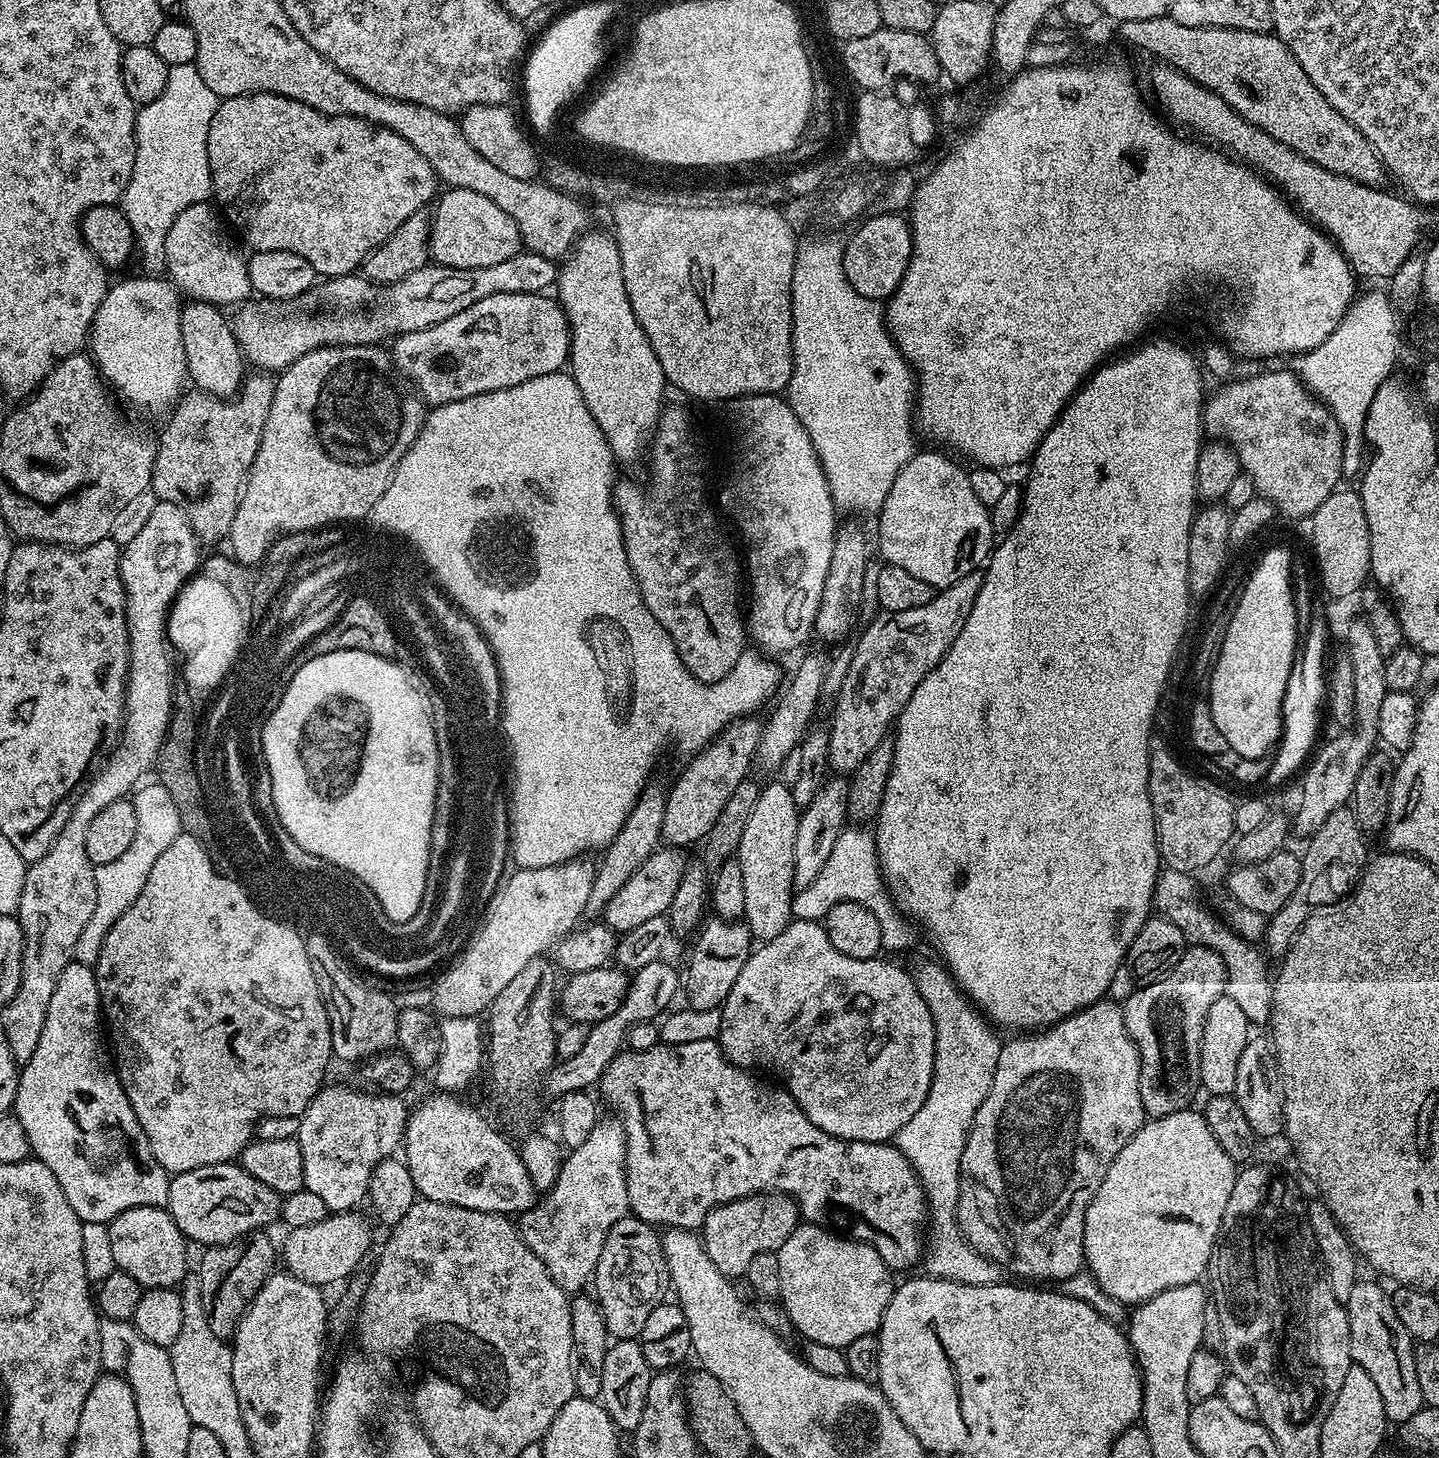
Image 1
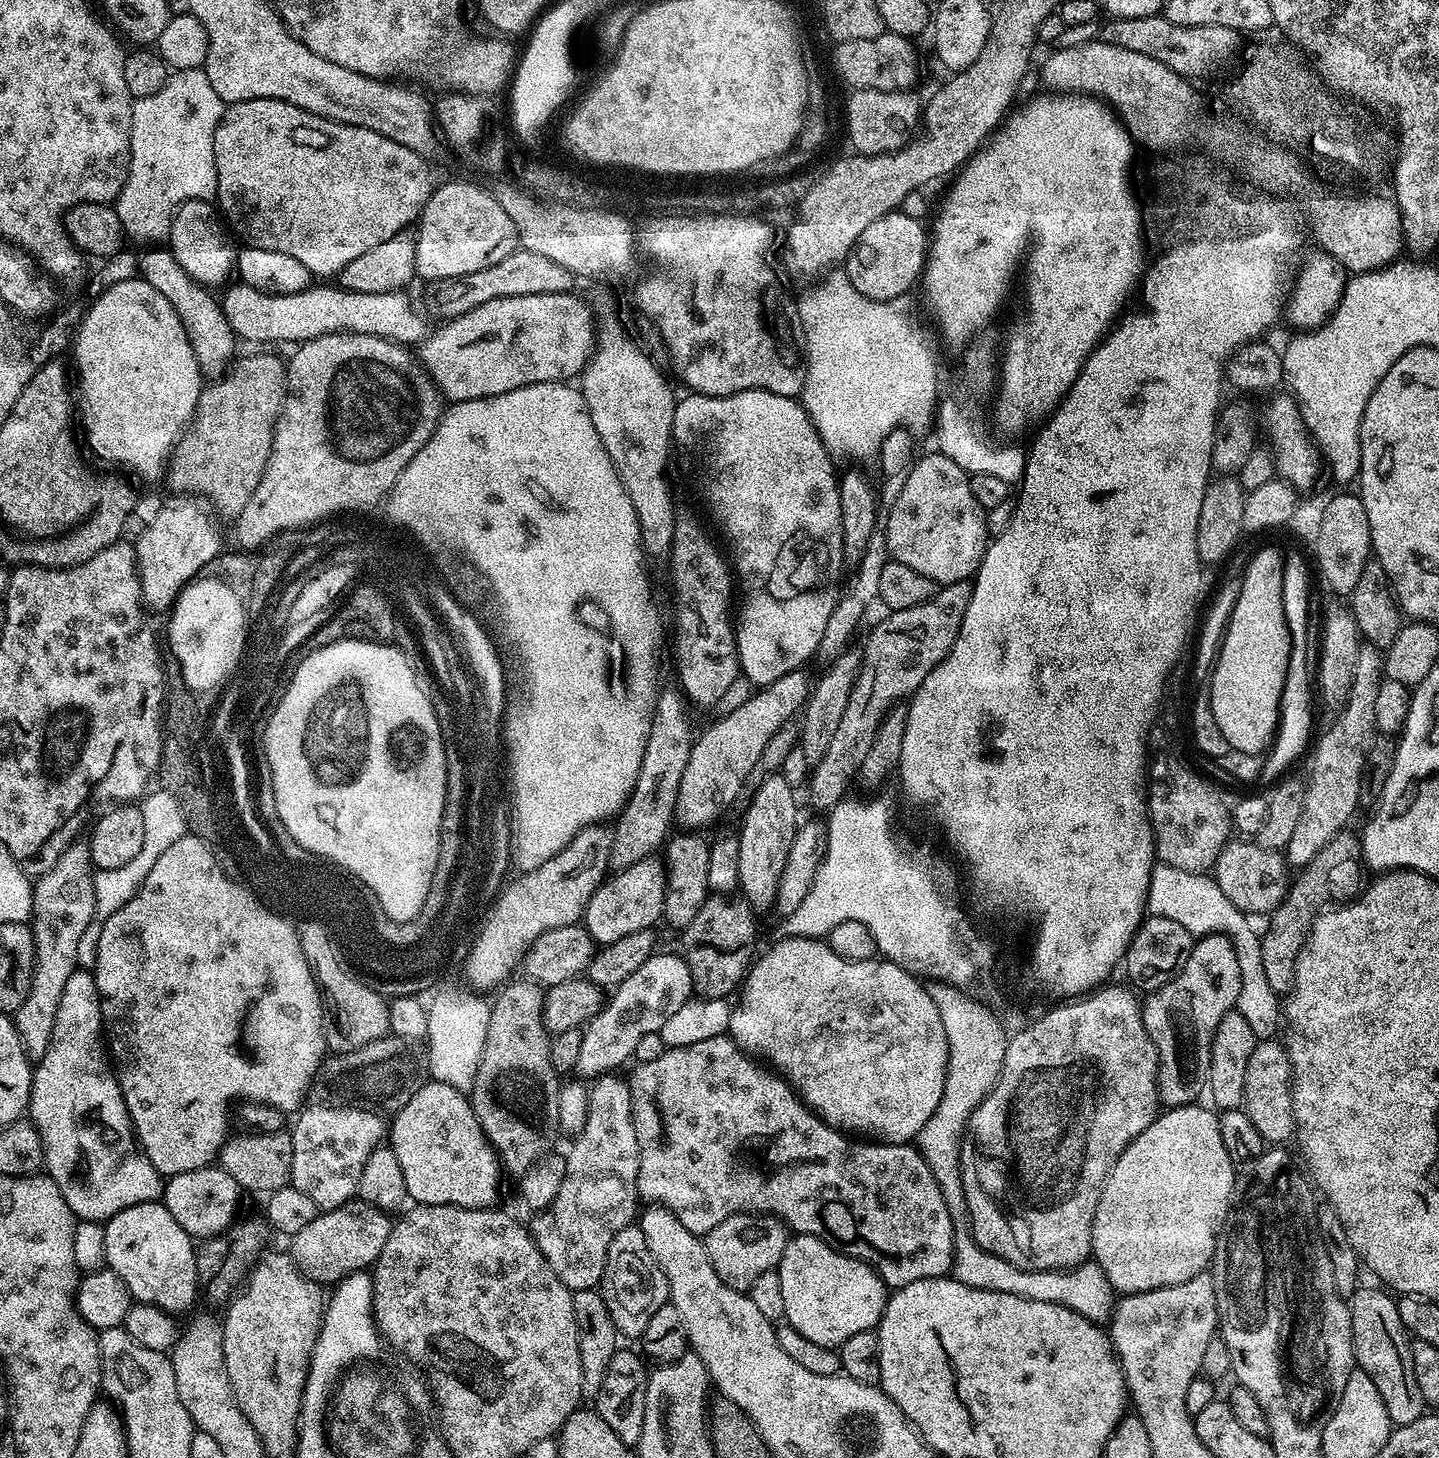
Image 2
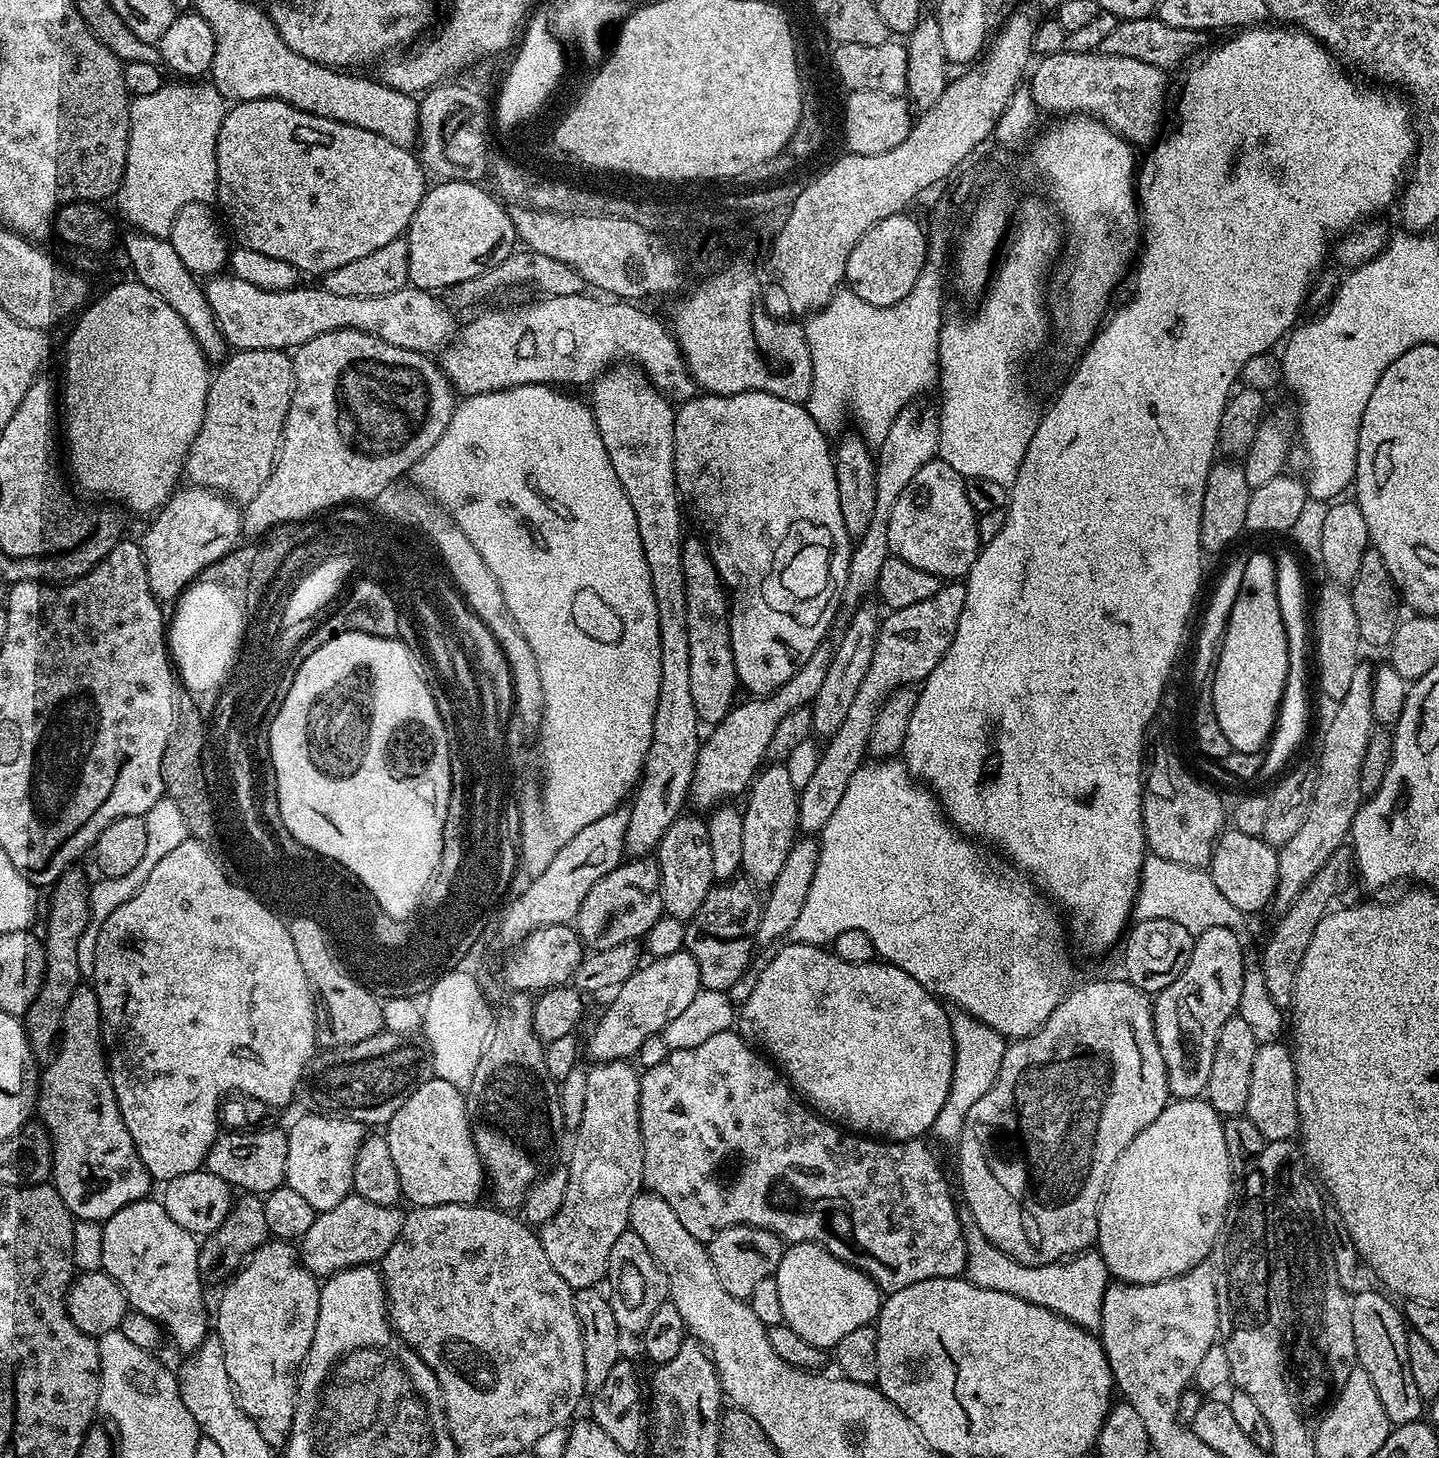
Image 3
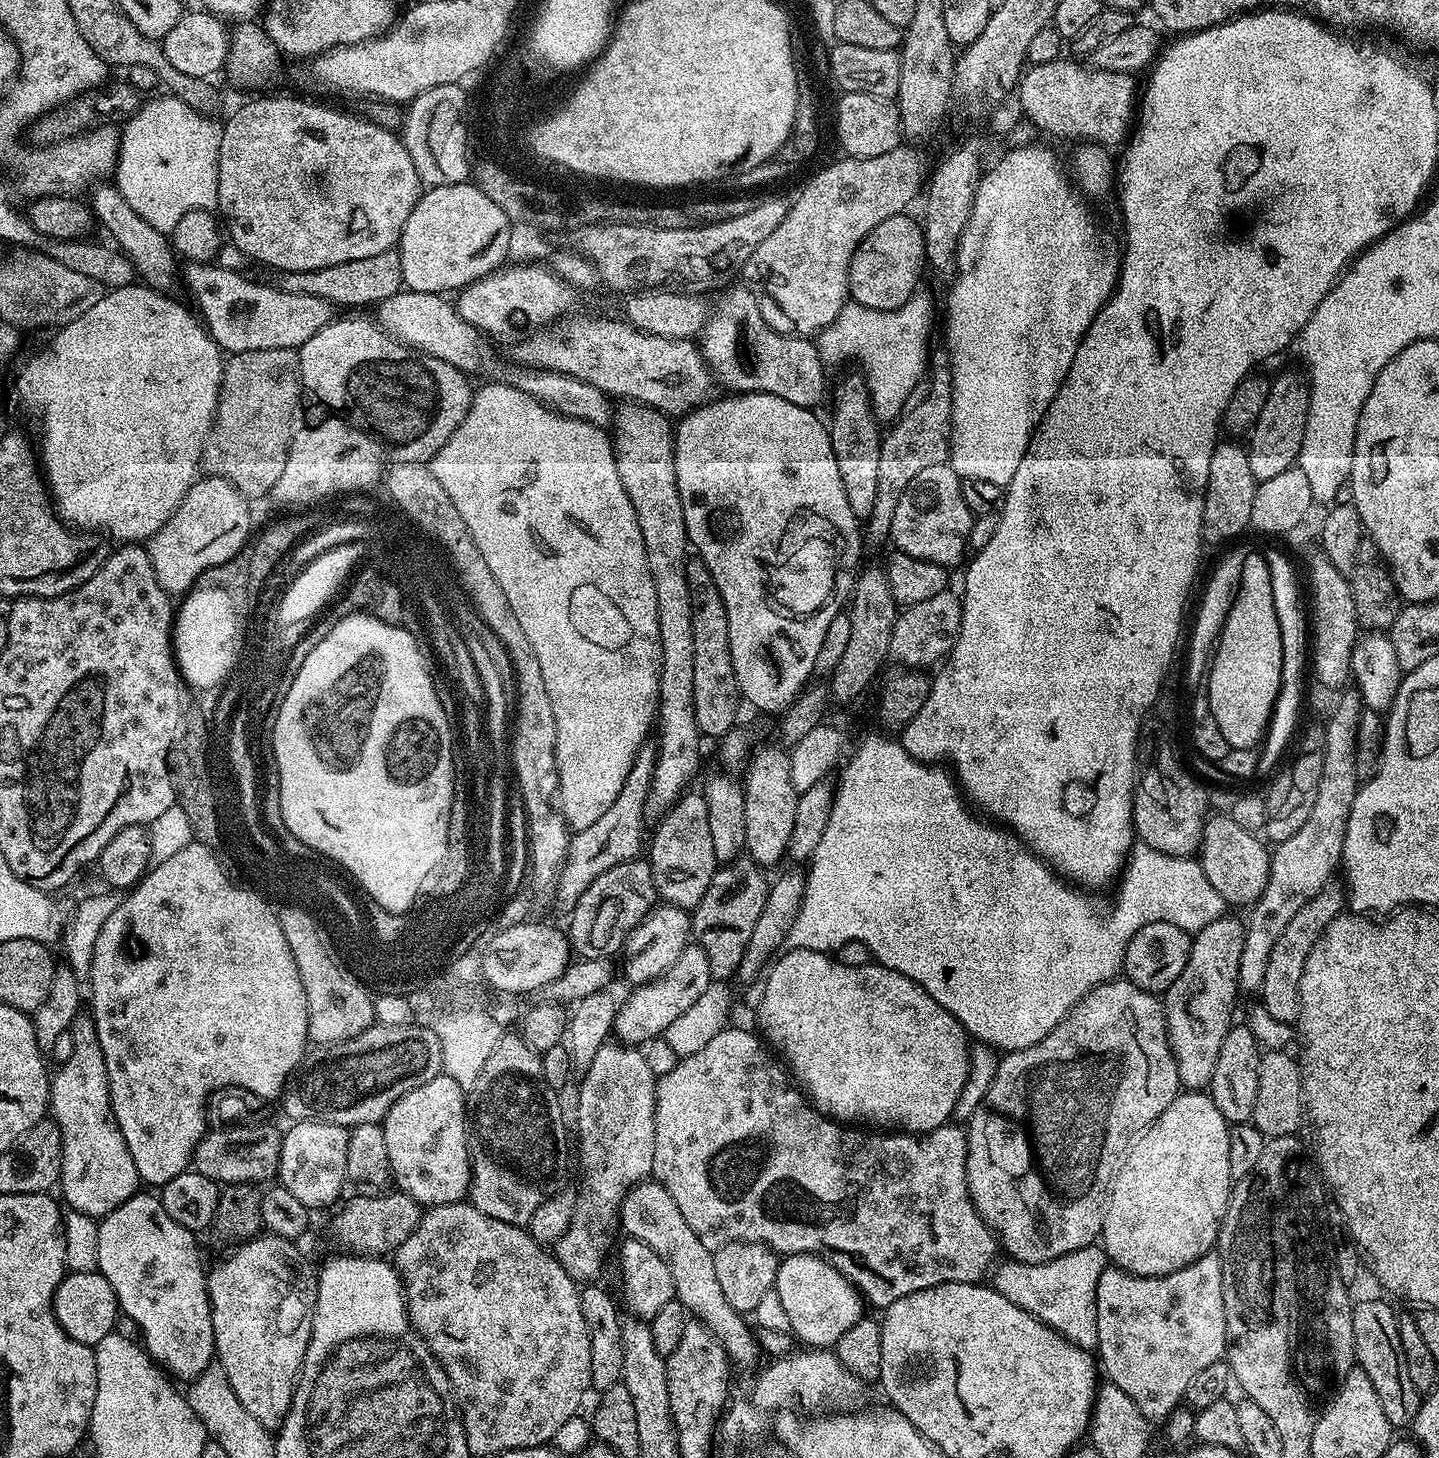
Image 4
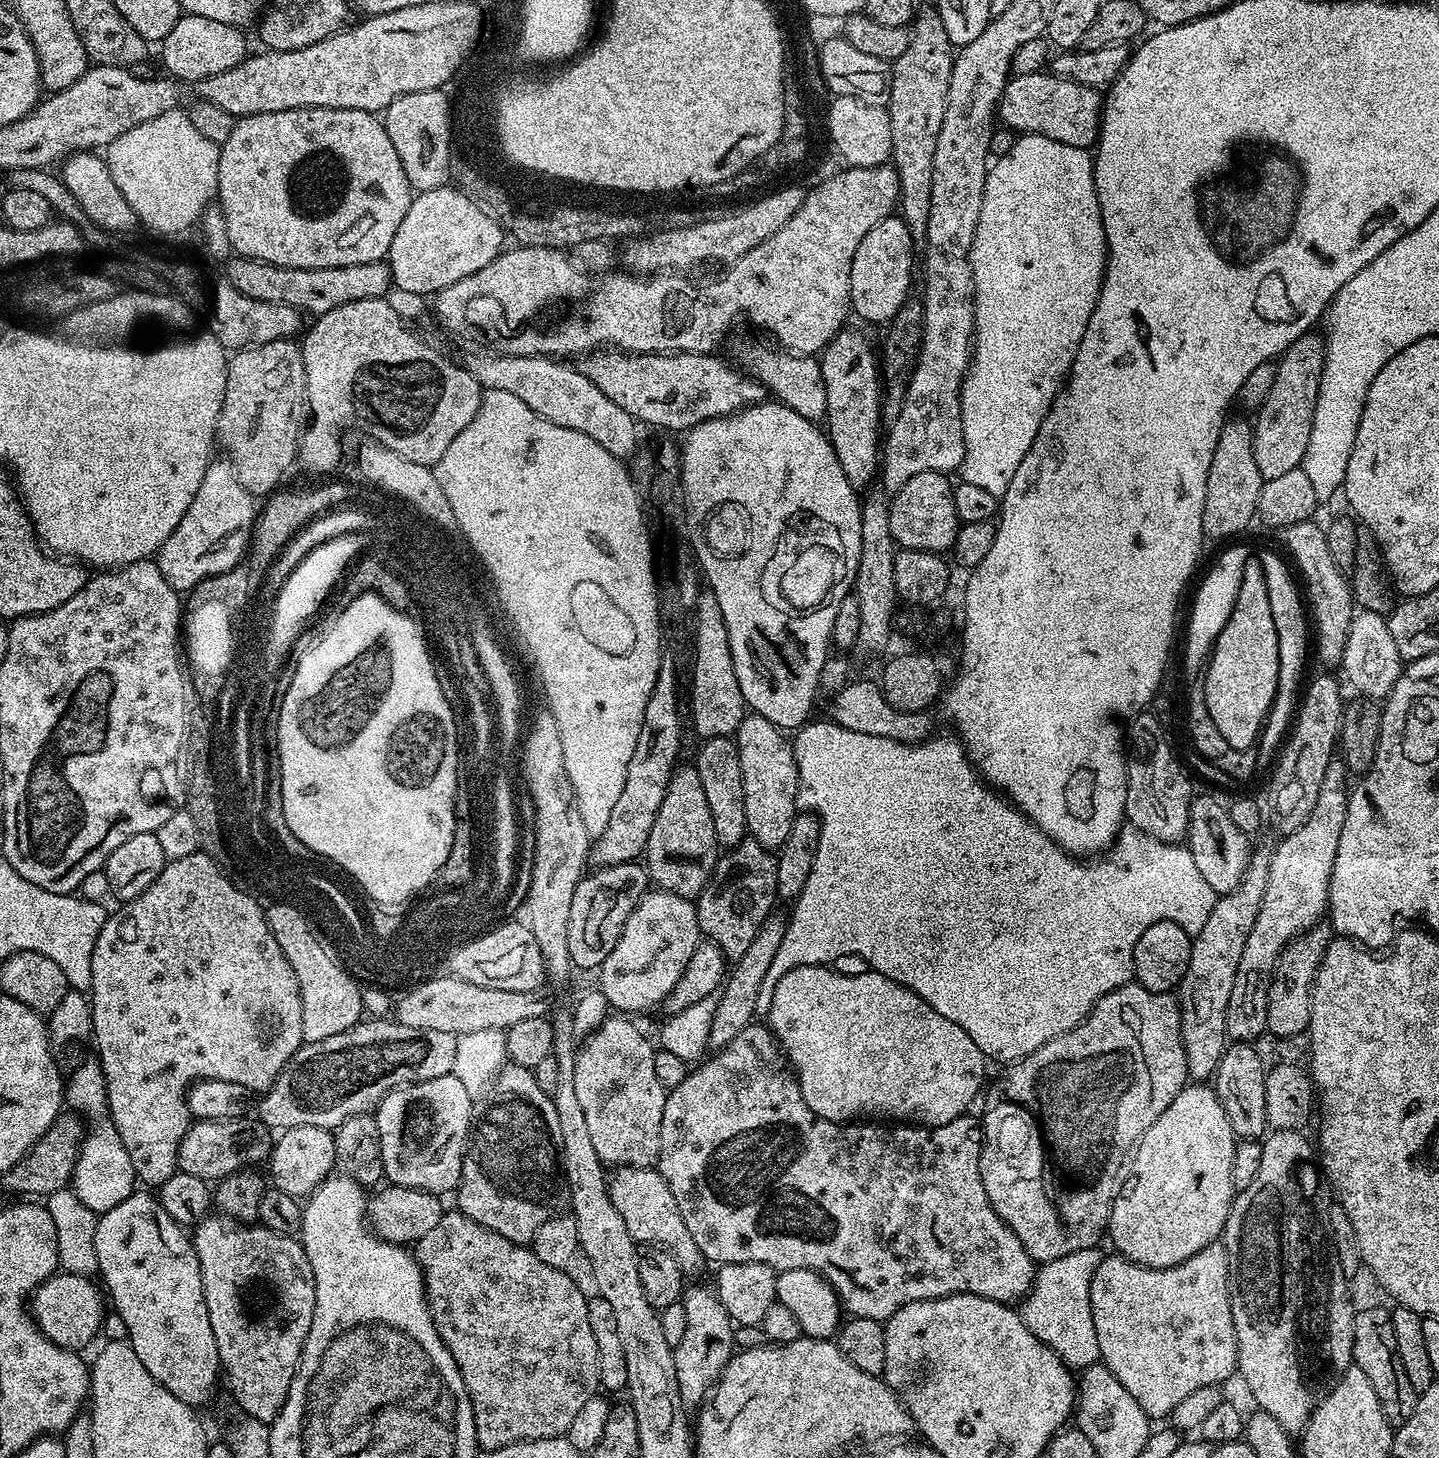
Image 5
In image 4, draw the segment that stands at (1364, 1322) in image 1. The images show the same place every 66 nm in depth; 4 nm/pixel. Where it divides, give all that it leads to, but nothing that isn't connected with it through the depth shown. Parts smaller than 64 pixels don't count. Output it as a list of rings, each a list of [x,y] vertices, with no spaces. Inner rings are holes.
[[[1387,1299],[1384,1300],[1364,1300],[1361,1304],[1359,1301],[1353,1307],[1356,1364],[1366,1370],[1366,1378],[1370,1378],[1374,1385],[1378,1402],[1382,1402],[1382,1410],[1392,1423],[1393,1429],[1407,1429],[1420,1413],[1422,1393],[1414,1390],[1414,1382],[1406,1370],[1406,1354],[1402,1354],[1402,1338],[1398,1338],[1398,1312],[1387,1304]]]

